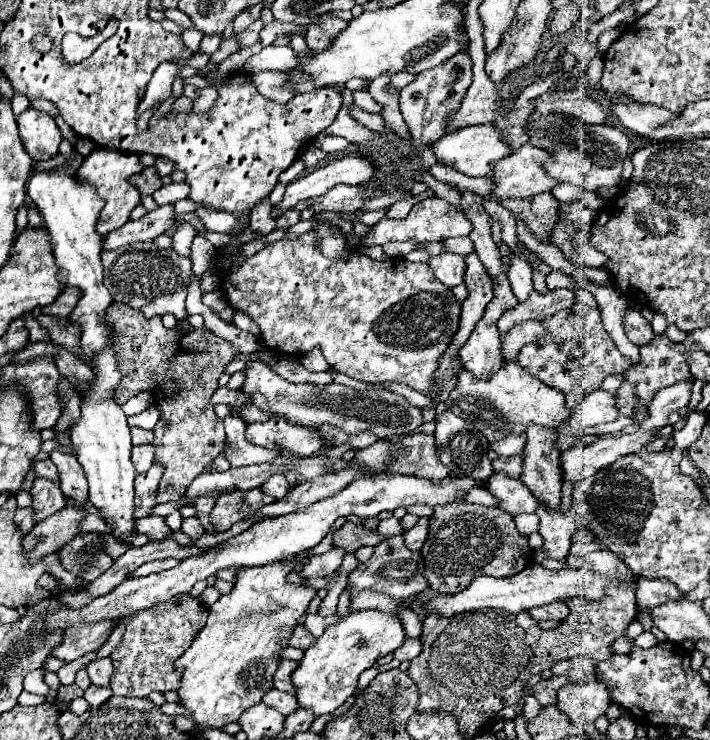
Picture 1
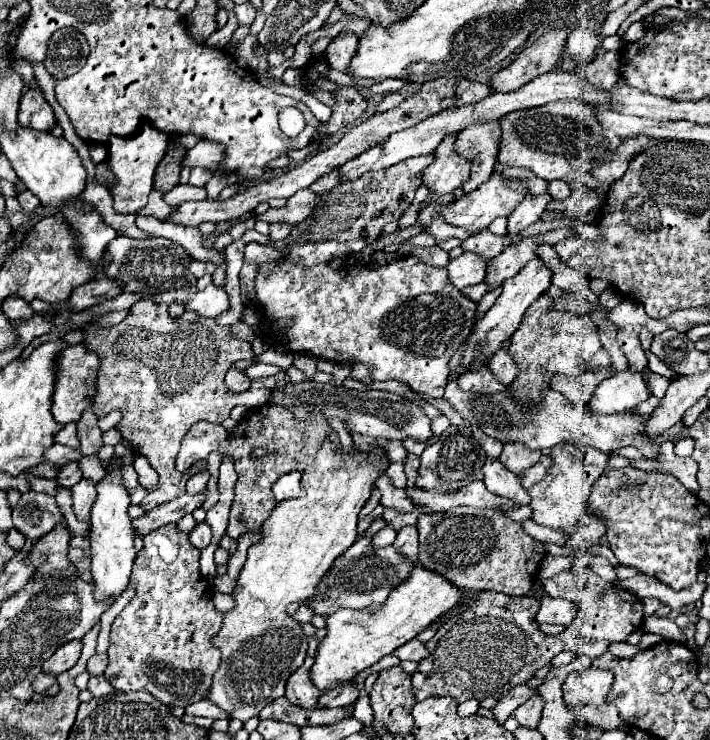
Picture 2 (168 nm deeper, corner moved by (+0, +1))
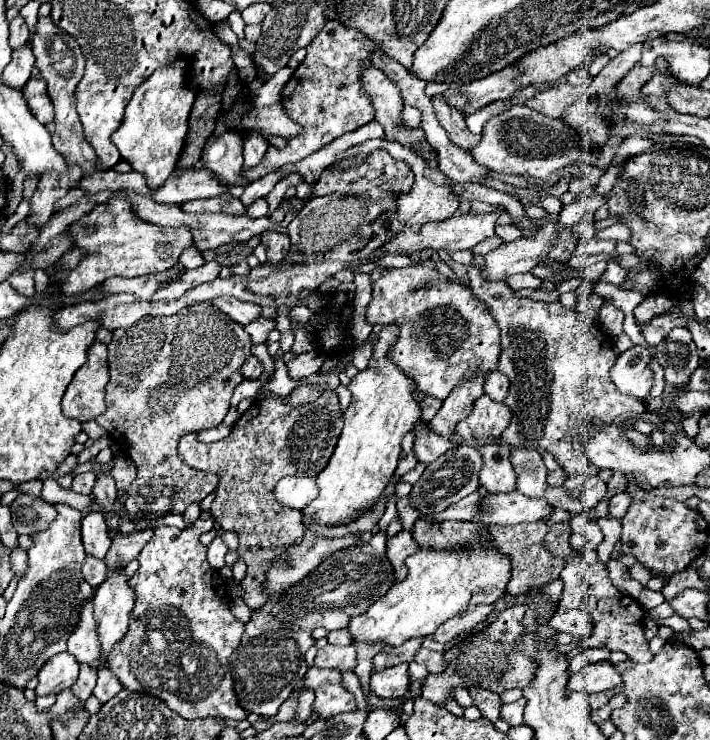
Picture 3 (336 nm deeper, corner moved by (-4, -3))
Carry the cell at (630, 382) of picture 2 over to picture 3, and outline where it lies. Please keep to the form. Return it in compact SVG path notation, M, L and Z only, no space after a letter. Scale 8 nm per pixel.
M633 346L623 352L611 368L611 380L619 392L645 402L653 386L649 352L643 346Z

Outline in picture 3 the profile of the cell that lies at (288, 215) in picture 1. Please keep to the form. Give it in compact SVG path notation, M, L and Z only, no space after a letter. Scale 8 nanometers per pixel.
M273 230L261 234L261 242L267 244L267 256L269 256L267 262L269 264L279 264L291 246L289 234L281 234L281 232L273 232Z

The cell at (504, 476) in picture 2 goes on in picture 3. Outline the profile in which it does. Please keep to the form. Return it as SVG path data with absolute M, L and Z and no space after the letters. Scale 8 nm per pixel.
M493 442L479 448L483 456L483 468L479 482L487 492L505 492L509 494L517 486L515 470L509 462L509 444Z

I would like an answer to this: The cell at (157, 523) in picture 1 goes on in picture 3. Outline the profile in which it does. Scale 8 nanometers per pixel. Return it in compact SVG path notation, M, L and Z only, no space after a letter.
M213 518L209 520L197 520L193 524L193 528L187 528L187 530L179 530L179 528L173 528L173 526L159 526L155 528L155 536L145 544L145 548L141 550L139 554L139 570L133 574L131 582L135 584L135 594L137 594L137 600L135 600L135 606L129 614L129 630L127 634L123 636L121 642L117 642L117 646L113 646L111 654L109 654L109 660L107 660L107 668L119 678L119 682L123 684L123 688L127 690L133 690L133 692L147 692L147 694L153 694L157 698L161 698L171 710L175 710L179 716L187 718L187 720L197 720L197 718L231 718L231 720L243 720L247 718L245 710L241 710L241 706L237 706L237 698L233 694L233 678L229 674L229 656L231 652L239 646L241 642L241 636L243 636L243 624L231 614L229 610L229 600L227 600L227 590L225 590L225 580L221 578L219 570L213 570L207 562L207 556L205 556L205 546L199 542L199 536L207 530L213 528Z

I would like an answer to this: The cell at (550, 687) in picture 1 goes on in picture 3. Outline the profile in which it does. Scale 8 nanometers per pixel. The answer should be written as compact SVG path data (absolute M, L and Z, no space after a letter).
M471 688L469 690L475 706L481 710L481 714L485 718L489 718L491 722L499 720L499 712L501 712L501 696L497 692L489 692L489 690L481 690L481 688Z

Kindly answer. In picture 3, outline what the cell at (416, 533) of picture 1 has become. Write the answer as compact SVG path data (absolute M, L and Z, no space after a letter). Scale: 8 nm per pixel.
M401 530L399 534L395 534L393 538L387 540L387 558L395 568L397 574L397 582L401 582L401 578L405 578L407 574L407 566L405 566L405 558L415 554L419 550L417 542L413 540L411 532Z

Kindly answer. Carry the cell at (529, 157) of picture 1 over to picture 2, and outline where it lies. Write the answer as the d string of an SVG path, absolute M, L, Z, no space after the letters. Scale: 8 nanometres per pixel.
M493 172L491 178L487 182L483 182L477 190L473 190L469 194L465 194L465 196L449 202L449 204L445 204L441 208L441 218L447 224L465 228L469 234L477 234L481 230L485 230L495 218L509 216L515 210L517 202L521 202L521 198L527 194L527 186L523 182L517 182L517 180L507 180L507 184L505 184L505 178L507 176Z

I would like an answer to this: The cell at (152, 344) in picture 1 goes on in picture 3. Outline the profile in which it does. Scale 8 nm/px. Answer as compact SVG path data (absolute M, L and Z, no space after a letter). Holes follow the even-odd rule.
M209 302L187 306L181 312L171 316L155 316L155 318L149 316L129 328L121 328L113 332L113 340L109 344L111 378L109 378L107 396L105 396L107 410L97 418L97 424L103 426L113 440L121 440L121 450L125 454L129 452L129 456L137 464L137 470L139 470L137 482L130 486L125 504L129 516L139 514L143 508L147 508L151 500L157 500L163 488L175 488L173 506L171 506L173 514L183 514L191 502L201 502L207 494L215 490L219 482L217 474L193 470L185 462L181 462L177 454L177 442L183 434L199 432L203 428L213 428L223 422L229 410L233 388L243 380L239 368L245 362L245 358L249 358L251 354L249 348L251 348L251 338L249 334L245 334L243 326L233 322L231 318L225 318L225 314L221 314L219 310L213 310ZM141 484L153 486L151 498L137 494L137 488Z

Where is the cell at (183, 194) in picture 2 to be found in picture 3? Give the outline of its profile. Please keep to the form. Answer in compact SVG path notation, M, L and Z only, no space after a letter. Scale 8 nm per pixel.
M219 194L215 198L205 198L205 200L193 200L193 202L183 202L179 204L183 212L225 212L225 214L243 214L245 206L241 204L239 198L233 198L231 194Z

